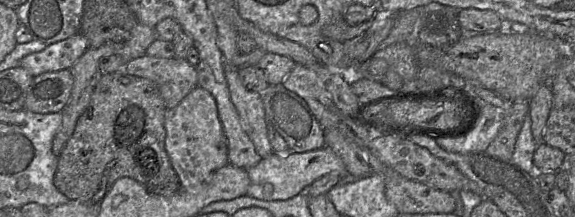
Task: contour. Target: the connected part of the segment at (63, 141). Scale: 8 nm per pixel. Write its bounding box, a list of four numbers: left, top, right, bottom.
[52,42,123,156]

